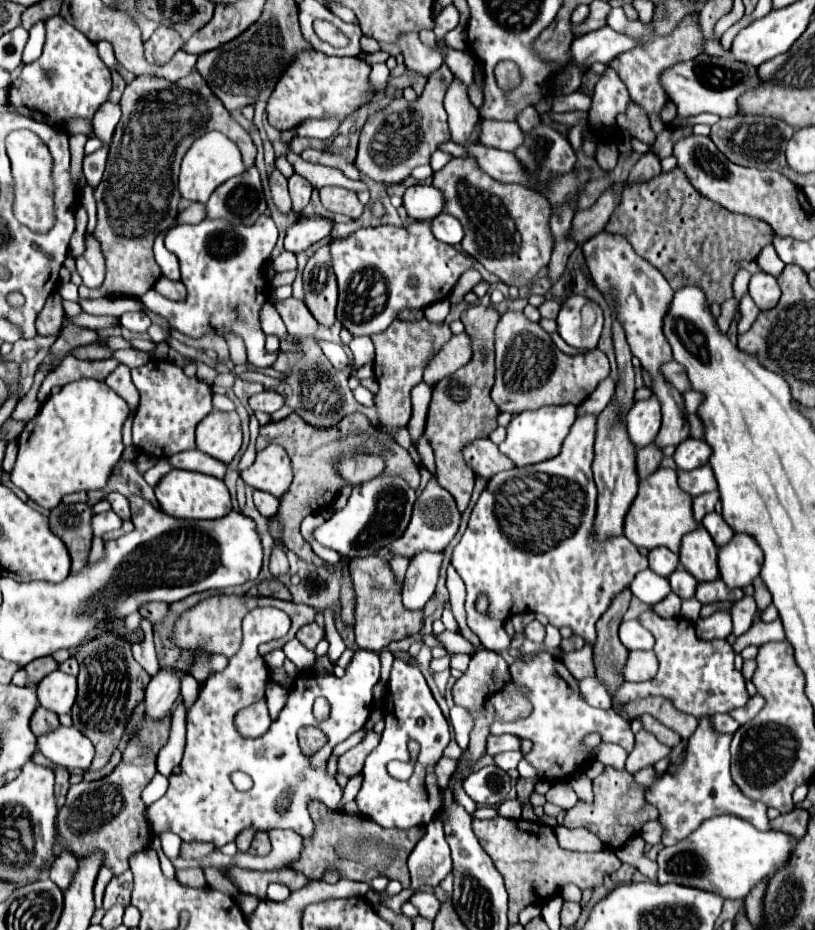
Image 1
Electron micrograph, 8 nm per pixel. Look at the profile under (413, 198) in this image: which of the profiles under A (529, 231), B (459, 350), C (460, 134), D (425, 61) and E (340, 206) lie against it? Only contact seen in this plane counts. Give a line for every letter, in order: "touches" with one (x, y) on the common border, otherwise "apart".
A: touches (441, 194)
B: apart
C: apart
D: apart
E: apart

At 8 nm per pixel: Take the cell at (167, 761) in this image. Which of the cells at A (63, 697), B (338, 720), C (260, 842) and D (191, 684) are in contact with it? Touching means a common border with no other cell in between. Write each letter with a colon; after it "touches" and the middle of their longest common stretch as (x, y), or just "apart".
A: apart
B: touches (184, 739)
C: apart
D: touches (185, 705)

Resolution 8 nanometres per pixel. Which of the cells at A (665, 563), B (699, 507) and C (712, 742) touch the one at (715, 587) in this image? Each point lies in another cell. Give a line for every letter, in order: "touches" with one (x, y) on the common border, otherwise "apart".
A: apart
B: apart
C: apart

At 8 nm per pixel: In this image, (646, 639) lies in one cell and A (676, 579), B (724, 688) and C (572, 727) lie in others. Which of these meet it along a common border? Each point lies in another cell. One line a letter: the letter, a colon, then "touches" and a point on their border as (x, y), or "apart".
A: apart
B: touches (649, 630)
C: apart

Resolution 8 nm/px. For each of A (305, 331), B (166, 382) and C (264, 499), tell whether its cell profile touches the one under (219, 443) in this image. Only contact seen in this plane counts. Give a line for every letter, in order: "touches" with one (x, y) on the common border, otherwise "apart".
A: apart
B: touches (197, 425)
C: apart

